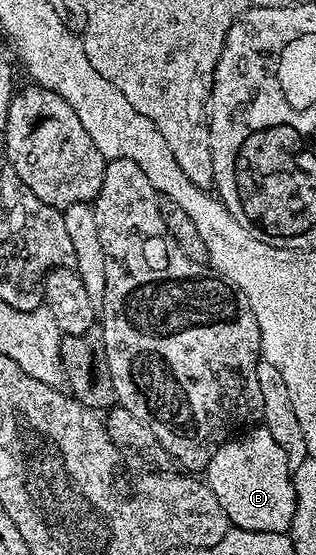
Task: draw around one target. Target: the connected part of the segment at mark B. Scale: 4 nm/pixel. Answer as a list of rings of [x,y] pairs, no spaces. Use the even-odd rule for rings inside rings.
[[[255,425],[219,446],[205,468],[205,482],[213,497],[217,497],[217,505],[225,509],[228,524],[232,528],[288,534],[295,512],[292,474],[293,469],[281,445],[273,441],[273,433],[269,433],[265,426]]]

